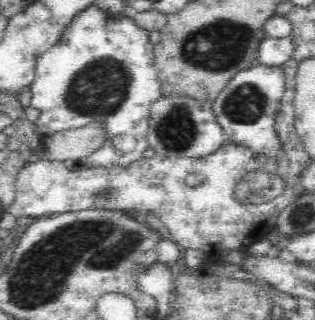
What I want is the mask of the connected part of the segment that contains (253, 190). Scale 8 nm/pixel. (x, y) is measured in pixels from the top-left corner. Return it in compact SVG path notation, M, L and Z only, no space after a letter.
M252 172L244 176L240 182L240 188L234 195L245 203L259 205L276 197L282 183L283 181L276 174Z

